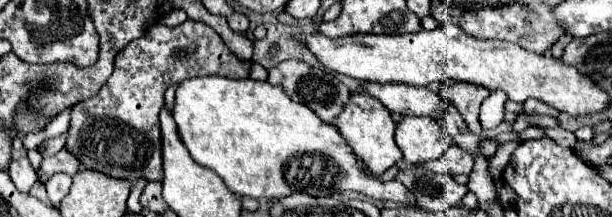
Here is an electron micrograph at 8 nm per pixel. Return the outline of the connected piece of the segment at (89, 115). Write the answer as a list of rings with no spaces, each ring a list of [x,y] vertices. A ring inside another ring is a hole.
[[[187,19],[177,27],[155,23],[143,39],[135,39],[119,51],[113,75],[101,91],[73,107],[65,149],[79,159],[81,169],[99,171],[127,181],[159,181],[163,177],[159,111],[163,107],[165,89],[171,83],[181,83],[191,77],[219,75],[245,79],[249,75],[249,67],[249,61],[235,57],[229,47],[225,47],[223,39],[201,21]]]

